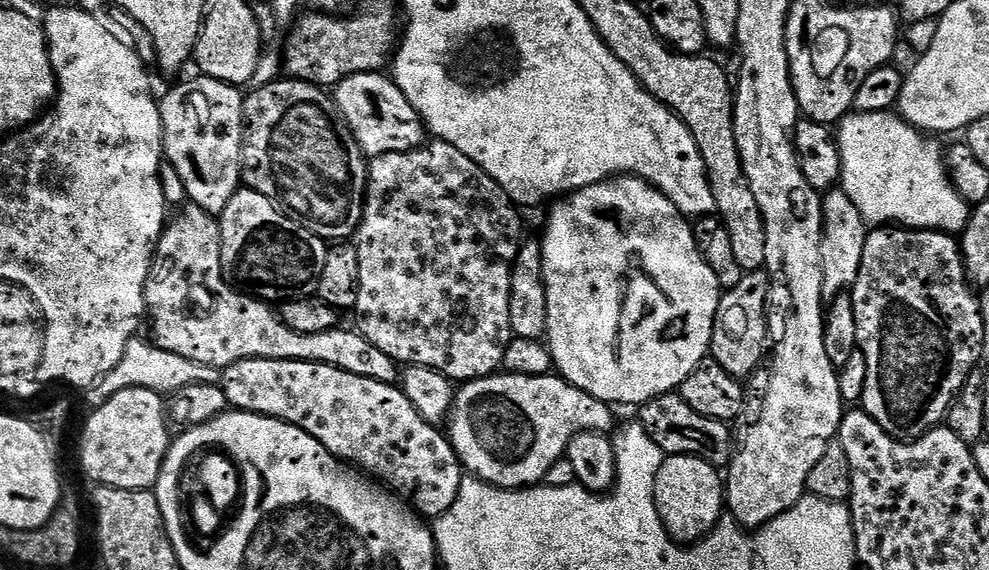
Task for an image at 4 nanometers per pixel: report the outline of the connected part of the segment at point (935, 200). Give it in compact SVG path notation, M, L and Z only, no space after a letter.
M851 111L838 124L840 145L839 187L850 198L861 220L868 226L903 226L905 228L929 228L935 232L963 233L968 224L970 206L958 194L948 177L946 152L940 149L939 139L925 134L907 124L895 111Z

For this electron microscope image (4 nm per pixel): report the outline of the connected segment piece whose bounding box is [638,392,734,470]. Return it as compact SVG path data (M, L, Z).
M667 392L658 398L650 398L645 404L639 405L640 420L638 426L650 434L650 438L665 454L670 456L697 456L717 470L727 469L734 451L734 436L729 425L723 420L706 418L690 406L676 392Z

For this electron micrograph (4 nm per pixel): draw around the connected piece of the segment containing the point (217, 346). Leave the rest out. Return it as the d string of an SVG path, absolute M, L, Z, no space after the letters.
M188 202L179 209L176 217L171 217L165 227L156 250L152 254L152 265L144 283L144 306L147 323L152 323L152 336L157 348L170 354L182 354L190 362L202 362L202 366L221 370L234 366L243 360L301 360L334 366L374 382L396 384L398 365L374 342L370 342L359 330L337 326L322 334L298 334L282 322L279 311L271 303L258 300L251 294L237 290L224 279L220 265L220 222L213 213L202 210L196 204Z

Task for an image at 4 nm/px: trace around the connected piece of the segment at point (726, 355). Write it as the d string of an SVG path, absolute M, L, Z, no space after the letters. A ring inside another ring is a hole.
M767 271L749 272L738 282L738 286L727 289L720 297L720 305L716 311L716 321L712 331L712 346L710 349L711 359L722 366L732 376L737 378L748 378L761 367L766 356L766 349L770 344L768 334L768 310L766 301L768 299L768 274Z

